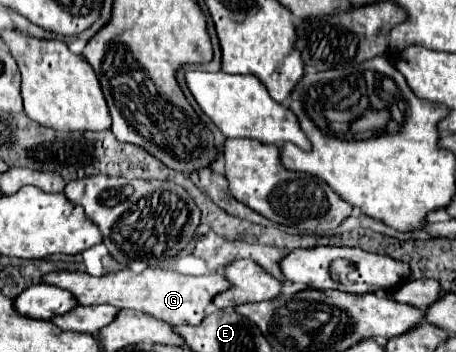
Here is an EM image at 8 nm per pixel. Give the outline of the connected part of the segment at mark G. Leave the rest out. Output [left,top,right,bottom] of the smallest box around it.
[43,267,231,325]

